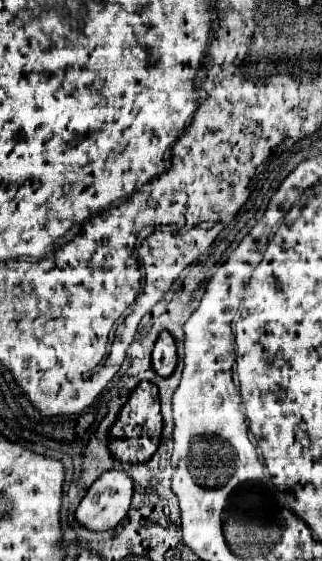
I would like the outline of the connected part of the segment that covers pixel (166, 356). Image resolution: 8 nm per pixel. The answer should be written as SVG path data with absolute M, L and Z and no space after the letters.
M161 332L153 354L151 354L151 364L157 376L161 378L169 378L173 374L173 370L177 368L177 348L175 348L175 340L169 332Z

